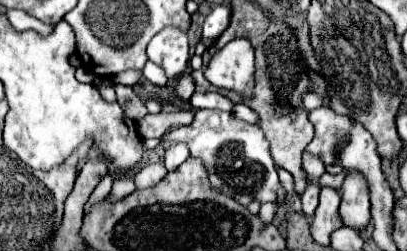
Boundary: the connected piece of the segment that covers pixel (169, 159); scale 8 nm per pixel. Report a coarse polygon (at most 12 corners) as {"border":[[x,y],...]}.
{"border":[[183,143],[169,147],[163,155],[167,171],[175,171],[187,157]]}

